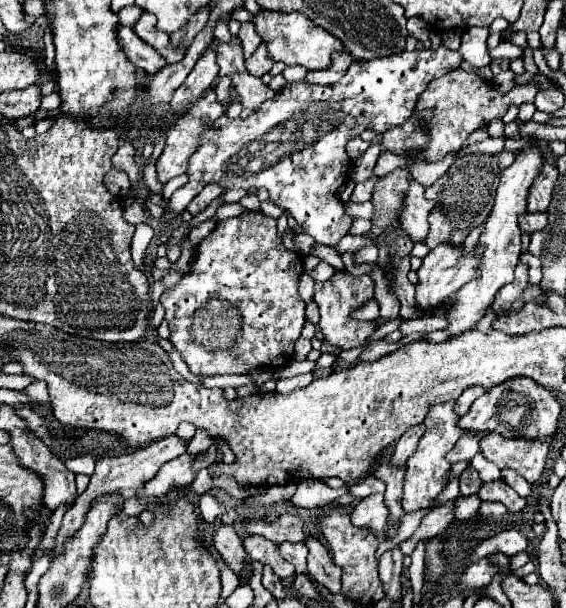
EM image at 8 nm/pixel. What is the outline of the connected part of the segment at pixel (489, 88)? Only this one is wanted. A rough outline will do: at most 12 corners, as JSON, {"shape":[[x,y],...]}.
{"shape":[[450,71],[416,103],[434,109],[422,159],[458,151],[472,131],[532,103],[540,85],[502,95],[478,75]]}

